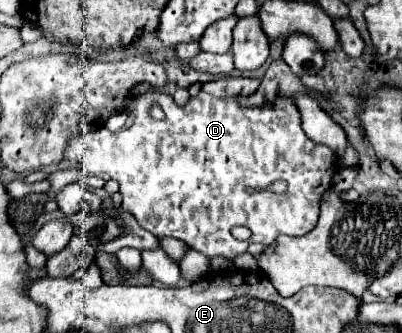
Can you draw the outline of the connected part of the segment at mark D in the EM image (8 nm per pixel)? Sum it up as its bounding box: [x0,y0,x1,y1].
[78,91,336,257]

